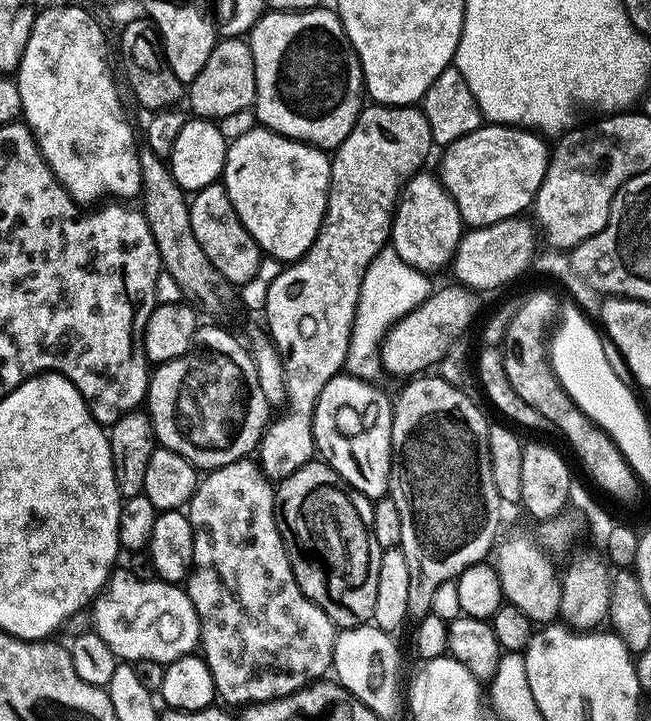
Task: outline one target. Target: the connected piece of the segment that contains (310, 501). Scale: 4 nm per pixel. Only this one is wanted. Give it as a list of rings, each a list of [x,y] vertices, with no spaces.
[[[323,462],[302,465],[294,470],[294,474],[279,481],[274,491],[276,525],[302,594],[317,604],[337,629],[359,628],[361,624],[369,623],[374,614],[374,598],[378,598],[378,566],[382,551],[374,536],[373,501],[351,488],[329,464]]]

